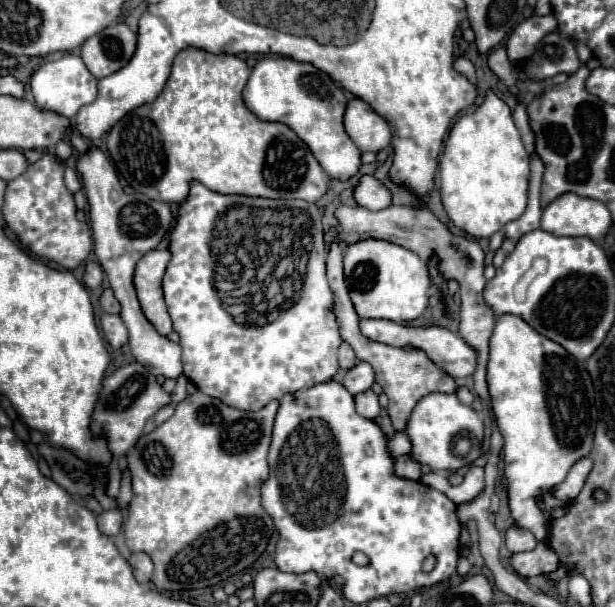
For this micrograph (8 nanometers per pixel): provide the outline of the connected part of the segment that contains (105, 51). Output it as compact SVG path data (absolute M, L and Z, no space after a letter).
M114 22L82 44L82 60L96 78L104 78L124 68L134 50L136 34L124 22Z

